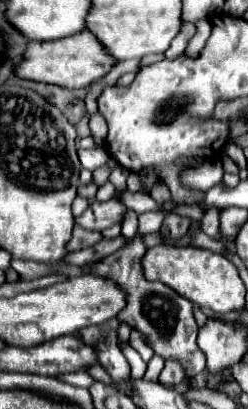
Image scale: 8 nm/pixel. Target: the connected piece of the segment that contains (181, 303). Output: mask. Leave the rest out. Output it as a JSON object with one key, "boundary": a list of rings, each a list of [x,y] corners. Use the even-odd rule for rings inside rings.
{"boundary":[[[135,237],[123,249],[103,257],[99,263],[89,267],[89,271],[97,273],[97,277],[113,277],[113,281],[117,281],[117,285],[121,285],[121,289],[129,293],[129,305],[125,305],[125,309],[115,317],[115,321],[127,323],[131,329],[143,333],[147,345],[151,345],[155,355],[159,355],[163,361],[181,363],[185,375],[195,377],[197,367],[205,367],[205,355],[201,353],[201,349],[197,349],[199,327],[193,319],[193,303],[181,297],[179,293],[175,293],[173,289],[169,289],[167,285],[159,281],[147,281],[143,277],[139,259],[145,253],[145,249],[147,247],[143,245],[143,241]]]}

